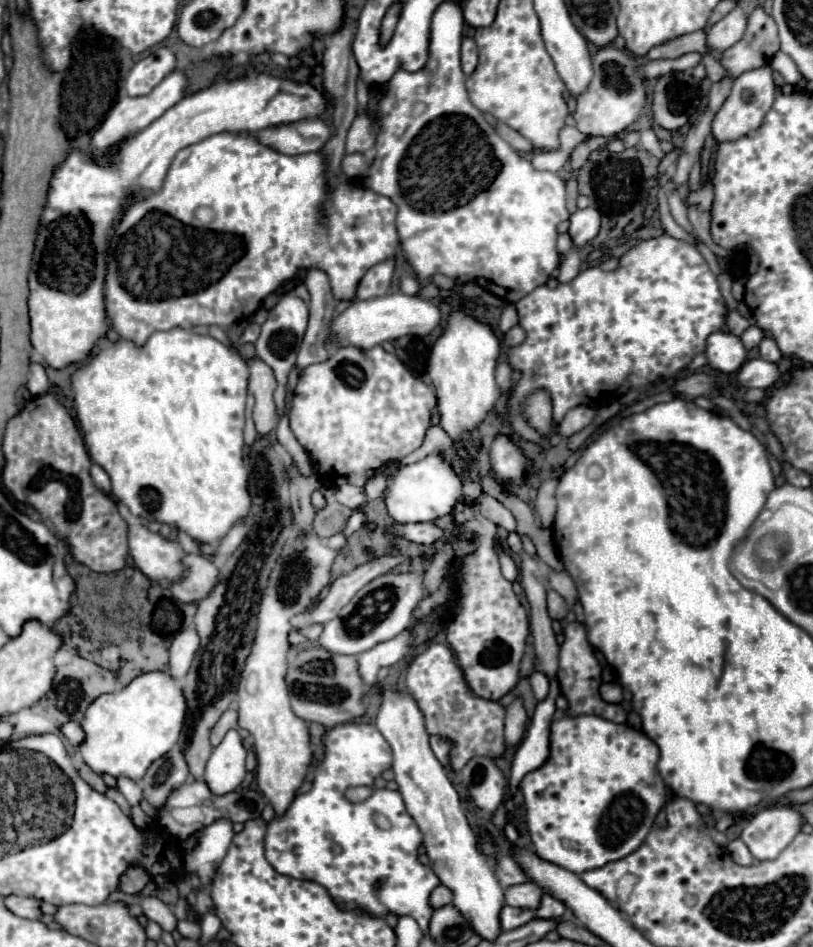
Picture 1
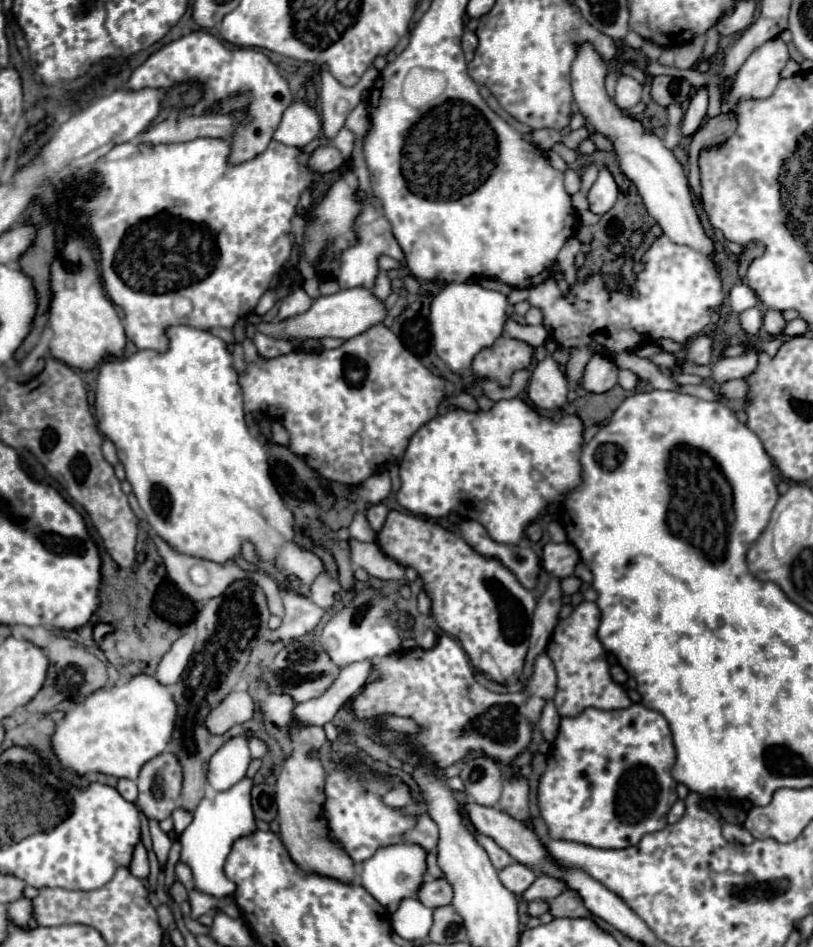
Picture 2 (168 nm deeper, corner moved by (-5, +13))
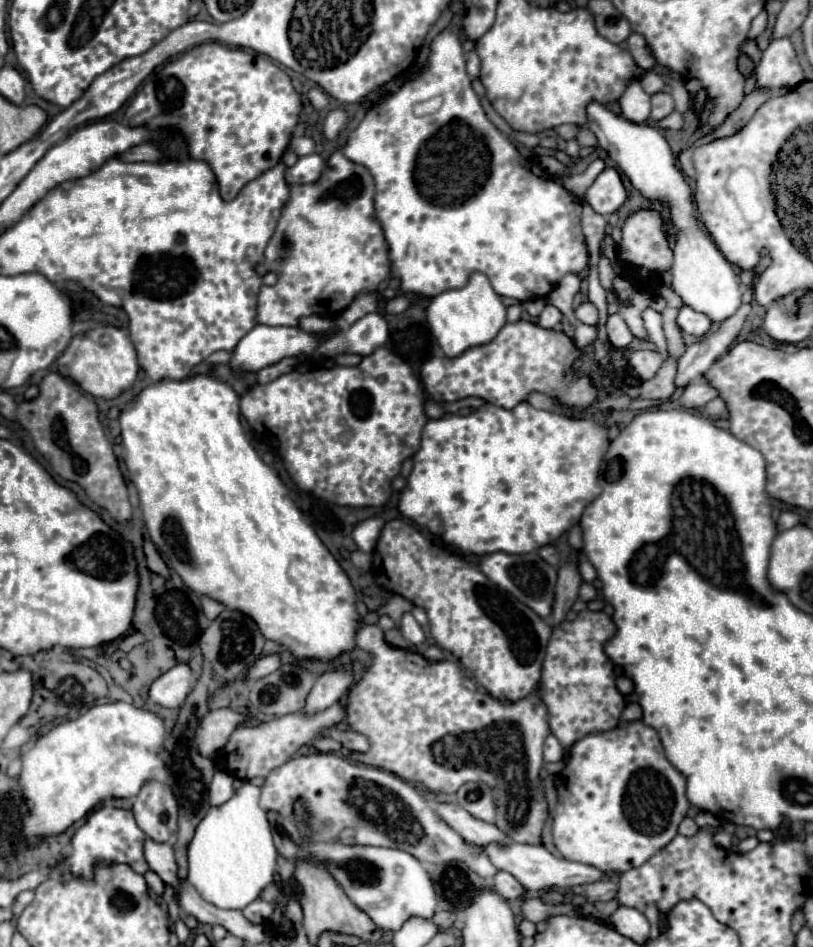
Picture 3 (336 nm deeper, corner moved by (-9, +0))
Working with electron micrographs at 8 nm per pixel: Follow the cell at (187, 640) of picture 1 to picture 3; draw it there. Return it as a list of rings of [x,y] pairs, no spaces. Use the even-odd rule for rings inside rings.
[[[177,664],[151,684],[149,700],[165,708],[179,708],[183,704],[183,698],[187,698],[191,692],[191,682],[193,672],[189,664]]]

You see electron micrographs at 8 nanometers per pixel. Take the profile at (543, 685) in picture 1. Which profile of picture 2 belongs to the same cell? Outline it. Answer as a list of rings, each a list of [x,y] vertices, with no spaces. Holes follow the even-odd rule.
[[[547,701],[547,705],[543,707],[543,713],[541,713],[541,721],[539,721],[539,727],[543,731],[543,739],[545,741],[549,741],[549,743],[555,741],[555,735],[557,735],[557,729],[559,729],[559,721],[561,721],[561,715],[557,713],[555,703]]]

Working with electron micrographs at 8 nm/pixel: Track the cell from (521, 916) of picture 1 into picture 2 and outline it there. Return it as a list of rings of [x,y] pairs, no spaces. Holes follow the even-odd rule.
[[[539,875],[533,881],[533,885],[521,897],[523,897],[523,901],[531,903],[531,901],[537,901],[537,899],[553,899],[561,891],[563,891],[563,883],[561,881],[551,879],[551,877],[545,877],[545,875]]]

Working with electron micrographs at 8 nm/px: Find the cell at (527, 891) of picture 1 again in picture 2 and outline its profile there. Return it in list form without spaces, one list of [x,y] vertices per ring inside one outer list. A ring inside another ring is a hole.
[[[513,863],[513,865],[505,867],[503,871],[499,871],[499,879],[501,879],[501,883],[503,883],[511,893],[521,895],[521,893],[537,879],[537,875],[535,875],[529,867],[525,867],[525,865],[521,865],[521,863]]]

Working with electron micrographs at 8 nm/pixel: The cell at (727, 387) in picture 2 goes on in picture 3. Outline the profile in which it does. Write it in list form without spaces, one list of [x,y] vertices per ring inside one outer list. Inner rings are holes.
[[[713,398],[703,408],[705,408],[705,414],[707,416],[713,416],[713,418],[719,418],[719,416],[725,416],[727,414],[727,404],[721,398]]]

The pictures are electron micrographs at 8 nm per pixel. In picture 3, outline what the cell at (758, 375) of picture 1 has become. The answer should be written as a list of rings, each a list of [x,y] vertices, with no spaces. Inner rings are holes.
[[[691,382],[685,386],[683,394],[679,396],[679,404],[687,410],[693,410],[693,408],[701,408],[703,404],[707,404],[713,398],[717,398],[715,388],[703,384],[703,382]]]

